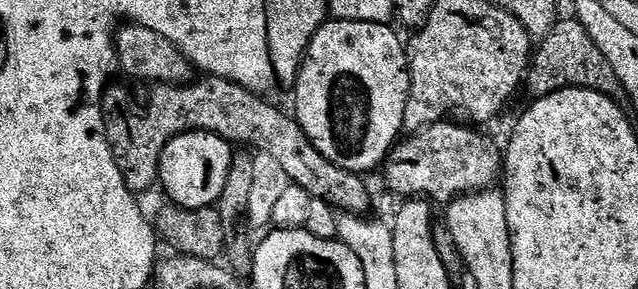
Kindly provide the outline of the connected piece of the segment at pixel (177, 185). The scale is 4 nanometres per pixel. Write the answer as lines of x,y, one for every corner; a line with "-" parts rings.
183,132
162,150
159,183
178,208
210,208
219,201
230,174
233,145
215,132

